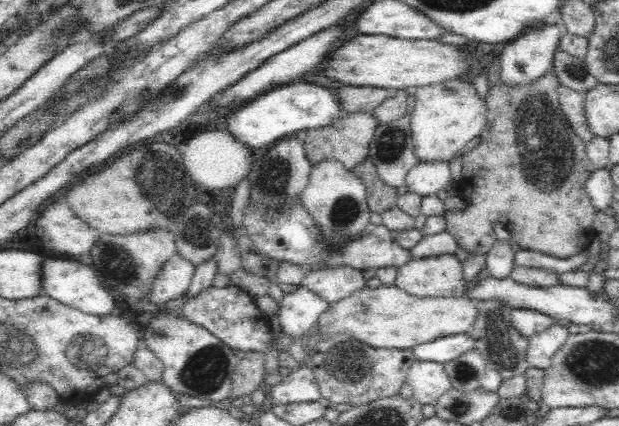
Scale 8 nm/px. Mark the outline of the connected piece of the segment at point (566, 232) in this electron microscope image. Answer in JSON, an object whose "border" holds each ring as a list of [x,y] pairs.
{"border":[[[545,74],[528,85],[492,86],[486,94],[485,107],[487,123],[481,132],[479,146],[471,152],[463,154],[463,195],[467,204],[464,209],[456,209],[443,214],[445,231],[455,237],[458,247],[464,249],[469,256],[473,254],[487,255],[497,241],[493,234],[493,220],[502,222],[517,241],[521,249],[528,249],[567,259],[587,250],[594,238],[593,221],[597,209],[587,195],[585,184],[596,169],[586,154],[583,143],[571,129],[565,113],[559,105],[557,76]]]}

